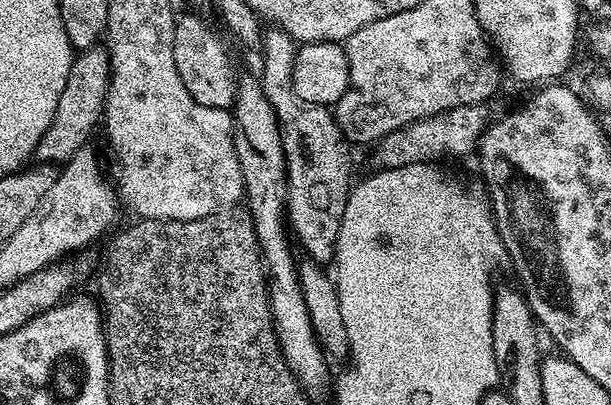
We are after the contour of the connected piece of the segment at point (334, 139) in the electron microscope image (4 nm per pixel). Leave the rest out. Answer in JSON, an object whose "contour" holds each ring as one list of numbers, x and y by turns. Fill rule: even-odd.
{"contour":[[278,29,264,30,261,36,261,52,263,51,261,82,265,97,275,110,281,141,285,149,285,161,287,162,286,222,297,243,297,238,299,238,299,243,303,246,305,253,303,255,314,263,327,265,335,258,337,233,341,229,341,217,345,213,347,198,353,186,350,151,352,148,349,146,348,139,341,133,339,126,335,124,335,116,328,108,306,103,301,101,301,97,297,97,297,93,293,89,293,61,296,50,297,44,294,39,289,37,289,33]]}

